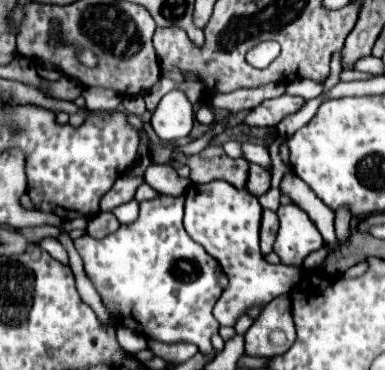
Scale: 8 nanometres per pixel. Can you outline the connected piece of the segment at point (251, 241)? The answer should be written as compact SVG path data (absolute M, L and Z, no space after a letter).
M213 180L209 184L191 184L185 192L185 230L201 244L213 258L219 260L223 272L229 278L229 286L213 308L213 316L221 326L233 326L235 320L245 314L249 306L269 304L281 294L289 294L291 288L301 280L301 266L273 266L259 250L259 226L261 226L261 204L247 190L237 190L229 182Z

